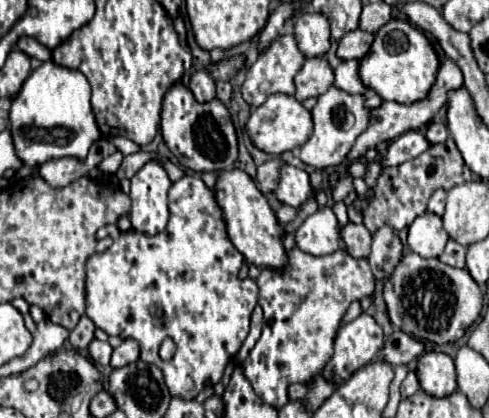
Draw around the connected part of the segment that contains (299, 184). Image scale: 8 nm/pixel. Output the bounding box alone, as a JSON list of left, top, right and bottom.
[277,164,311,208]

